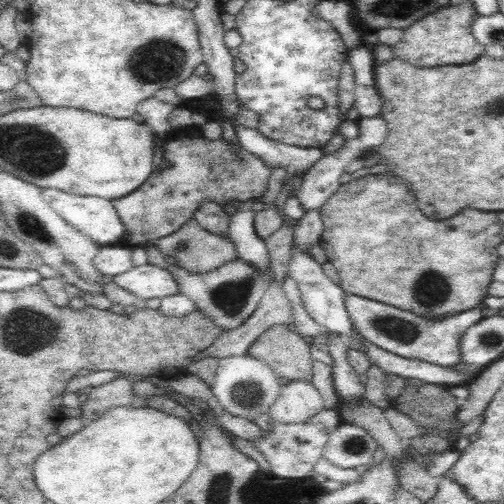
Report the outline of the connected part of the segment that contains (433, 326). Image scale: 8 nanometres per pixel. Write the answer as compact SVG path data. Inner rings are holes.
M343 293L343 299L349 318L364 339L396 355L445 367L456 366L462 362L462 349L460 349L462 336L484 318L482 308L470 308L442 320L428 320L413 312L352 293Z

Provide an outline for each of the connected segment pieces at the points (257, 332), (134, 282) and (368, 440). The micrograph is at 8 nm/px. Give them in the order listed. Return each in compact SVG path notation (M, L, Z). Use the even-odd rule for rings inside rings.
M271 280L268 290L263 294L256 310L248 316L248 320L233 330L224 331L208 348L201 350L191 358L192 363L208 357L226 358L227 356L244 356L253 342L268 328L278 324L293 324L293 316L290 301L287 299L283 288L275 280Z
M153 264L132 267L112 278L120 287L138 298L162 298L180 293L178 283L169 271Z
M341 422L328 436L323 455L338 468L356 468L373 464L374 452L379 444L364 428Z

